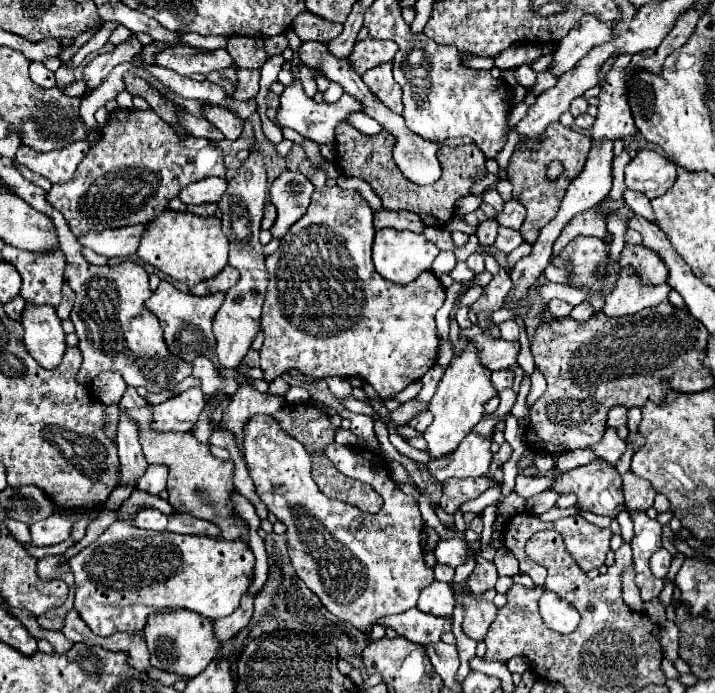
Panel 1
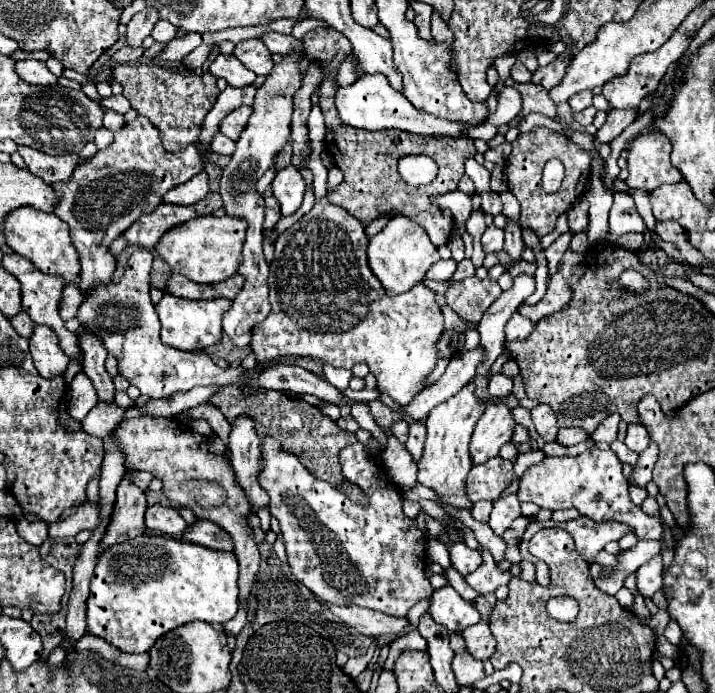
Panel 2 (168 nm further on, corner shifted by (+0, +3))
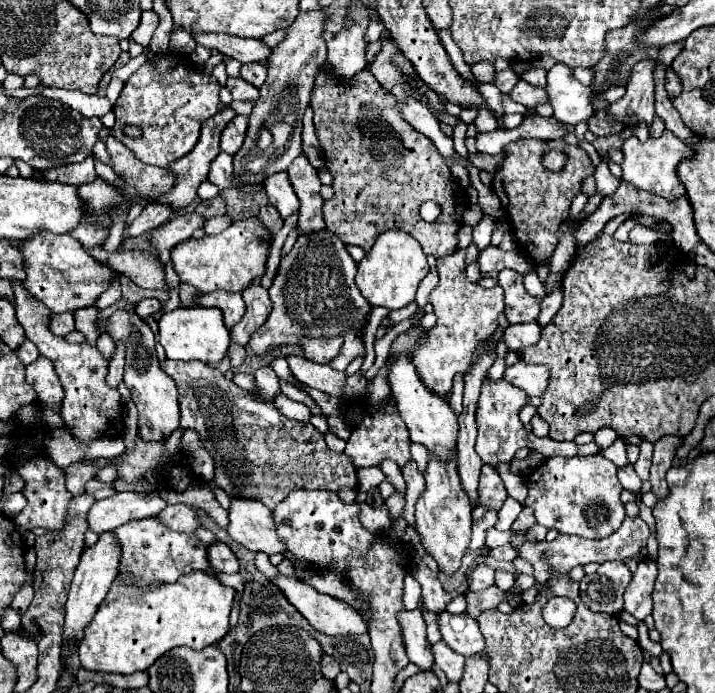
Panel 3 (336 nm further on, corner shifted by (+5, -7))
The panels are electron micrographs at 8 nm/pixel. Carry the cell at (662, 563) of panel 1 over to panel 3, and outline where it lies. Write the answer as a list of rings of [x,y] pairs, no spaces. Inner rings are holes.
[[[643,560],[637,566],[637,572],[633,574],[633,580],[629,582],[625,590],[625,610],[633,614],[637,620],[643,620],[651,614],[651,592],[657,578],[657,564],[653,560]]]

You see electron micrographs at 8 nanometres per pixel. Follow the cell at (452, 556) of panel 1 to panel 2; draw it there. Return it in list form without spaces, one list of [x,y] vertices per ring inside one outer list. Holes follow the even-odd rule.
[[[456,542],[450,550],[450,560],[452,560],[452,566],[462,574],[470,574],[474,572],[478,566],[482,566],[482,556],[478,550],[470,550],[466,544],[462,542]]]

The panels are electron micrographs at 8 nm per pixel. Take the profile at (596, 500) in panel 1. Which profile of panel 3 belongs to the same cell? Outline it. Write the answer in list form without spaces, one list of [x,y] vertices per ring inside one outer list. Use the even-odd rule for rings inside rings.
[[[573,456],[573,458],[547,458],[525,478],[529,496],[523,502],[535,510],[537,524],[557,528],[563,534],[583,538],[607,538],[625,520],[625,506],[619,500],[621,484],[617,480],[617,466],[607,458]]]

